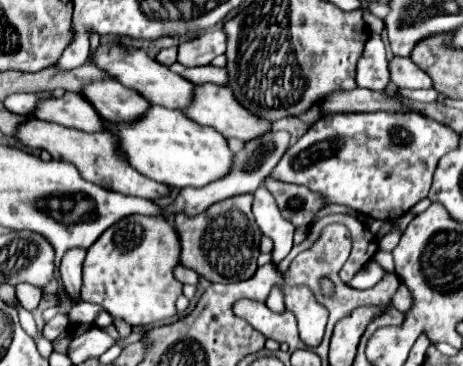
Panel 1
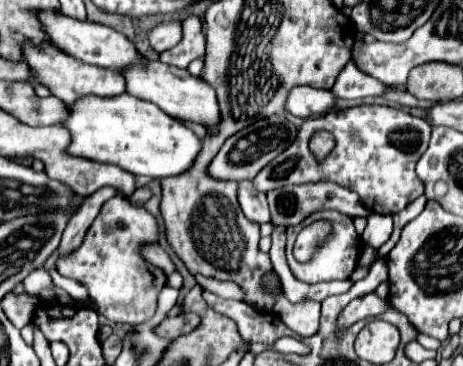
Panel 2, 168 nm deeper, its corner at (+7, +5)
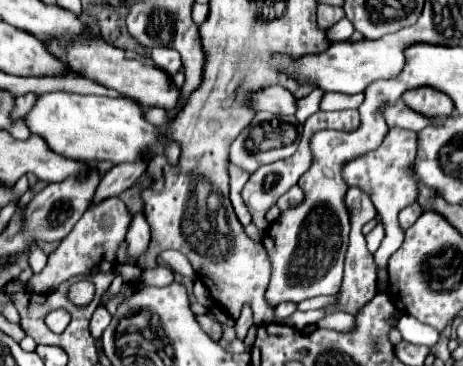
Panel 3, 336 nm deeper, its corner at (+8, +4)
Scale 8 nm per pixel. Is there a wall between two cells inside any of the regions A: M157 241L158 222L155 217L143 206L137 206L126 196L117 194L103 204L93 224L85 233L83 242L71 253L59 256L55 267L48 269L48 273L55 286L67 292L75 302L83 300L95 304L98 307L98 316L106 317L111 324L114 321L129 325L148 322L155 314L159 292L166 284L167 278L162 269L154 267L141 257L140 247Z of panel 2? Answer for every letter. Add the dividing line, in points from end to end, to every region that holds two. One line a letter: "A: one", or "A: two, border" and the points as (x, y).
A: two, border (55, 266), (58, 272), (68, 278), (77, 280), (86, 289), (88, 300)

